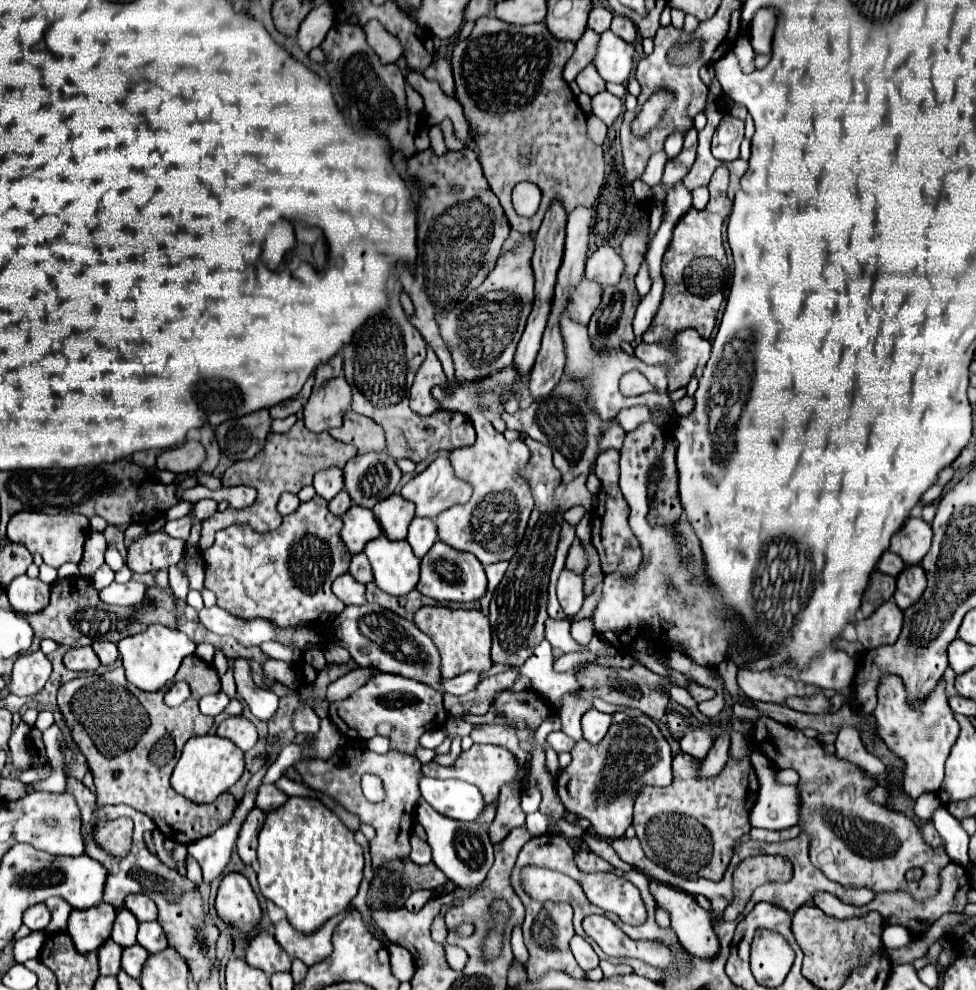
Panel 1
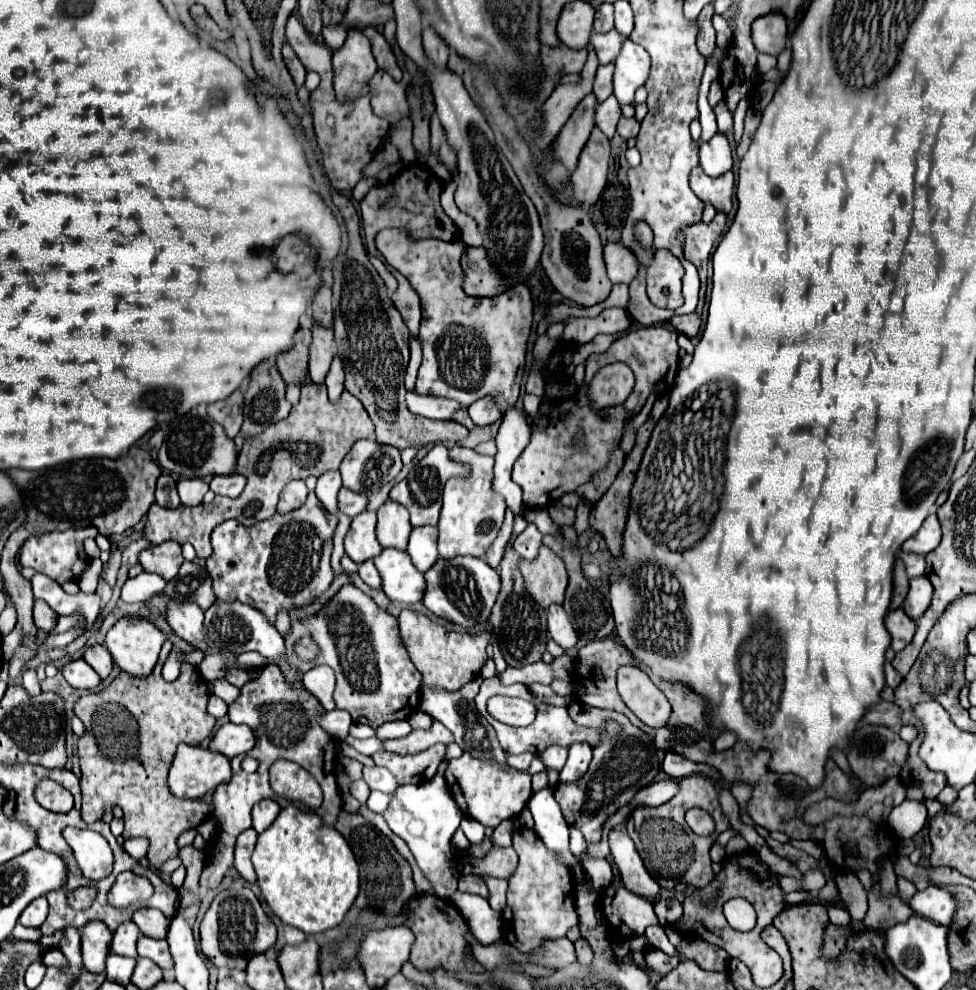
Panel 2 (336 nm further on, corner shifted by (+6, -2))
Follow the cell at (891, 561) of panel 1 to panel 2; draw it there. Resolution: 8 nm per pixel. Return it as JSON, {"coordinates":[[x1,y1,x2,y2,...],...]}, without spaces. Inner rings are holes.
{"coordinates":[[900,553,902,561,906,563,906,573,910,579,914,577,922,577,924,569,926,569,926,561,924,555,916,555,916,553]]}

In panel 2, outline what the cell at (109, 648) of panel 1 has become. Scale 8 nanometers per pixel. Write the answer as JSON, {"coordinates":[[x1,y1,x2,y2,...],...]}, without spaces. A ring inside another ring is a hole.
{"coordinates":[[94,645,94,647,88,647,86,651,84,651,84,659,86,659,86,663,102,677,102,679,106,679,108,675,110,675,110,671,112,671,112,655,108,653,108,649,104,647,104,645]]}

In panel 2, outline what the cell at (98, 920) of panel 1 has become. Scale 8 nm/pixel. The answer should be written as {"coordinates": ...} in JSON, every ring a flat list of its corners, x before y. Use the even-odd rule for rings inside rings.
{"coordinates":[[90,921,82,927,82,959,90,973,102,973,110,953,112,933,102,921]]}

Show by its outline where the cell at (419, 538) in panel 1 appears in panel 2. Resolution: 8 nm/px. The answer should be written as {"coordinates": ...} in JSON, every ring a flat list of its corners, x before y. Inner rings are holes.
{"coordinates":[[414,527,412,529,410,543,408,543,408,555,412,557,412,563,420,573,426,573,438,561,436,541,438,541,436,527]]}

